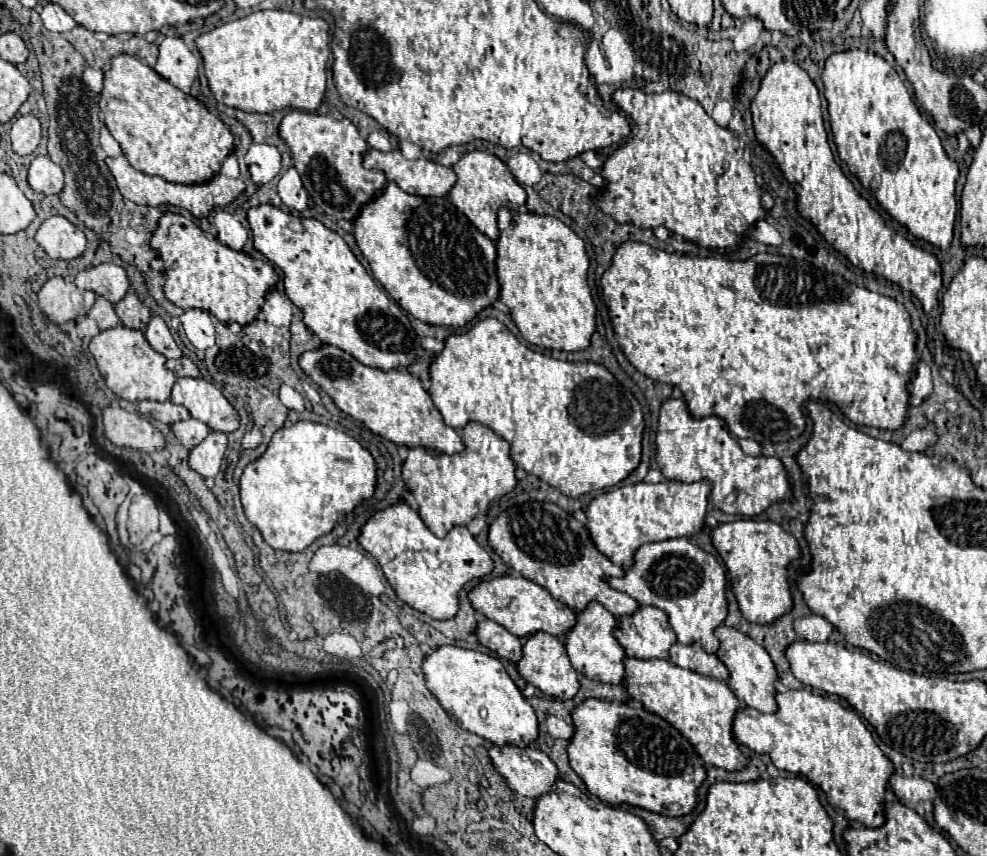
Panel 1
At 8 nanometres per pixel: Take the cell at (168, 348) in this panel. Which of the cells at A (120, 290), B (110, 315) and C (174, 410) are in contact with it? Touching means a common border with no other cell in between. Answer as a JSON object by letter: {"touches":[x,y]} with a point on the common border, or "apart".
{"A":"apart","B":"apart","C":"apart"}

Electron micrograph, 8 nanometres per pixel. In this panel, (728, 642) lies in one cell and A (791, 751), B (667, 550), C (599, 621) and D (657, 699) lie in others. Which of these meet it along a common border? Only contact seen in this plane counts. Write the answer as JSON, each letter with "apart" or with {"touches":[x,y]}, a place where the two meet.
{"A":{"touches":[763,711]},"B":{"touches":[717,638]},"C":"apart","D":{"touches":[734,694]}}

